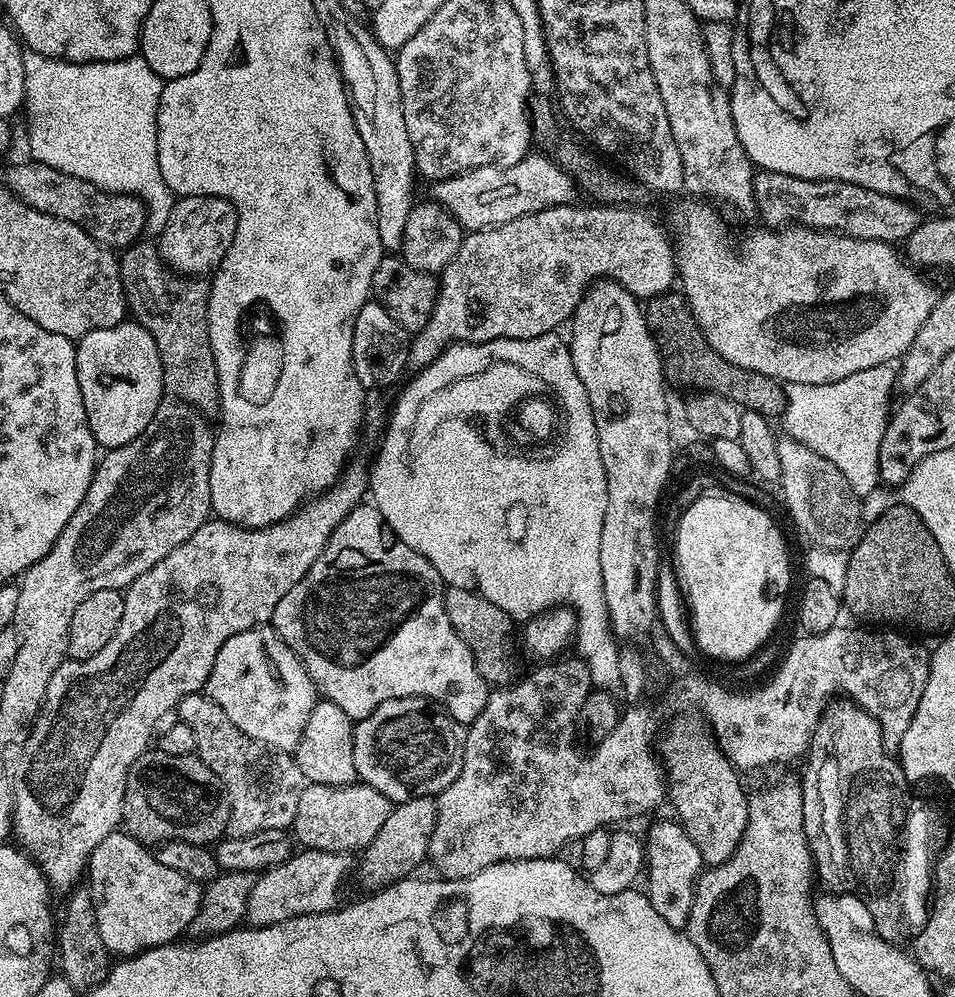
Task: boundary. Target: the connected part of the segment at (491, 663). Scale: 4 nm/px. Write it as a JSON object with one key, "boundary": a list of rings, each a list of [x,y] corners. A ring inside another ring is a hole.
{"boundary":[[[448,588],[444,593],[444,601],[450,626],[454,626],[462,642],[466,642],[470,654],[474,654],[478,674],[482,674],[489,686],[507,686],[513,683],[512,635],[515,632],[517,635],[518,628],[509,612],[494,606],[494,602],[489,602],[487,598],[482,598],[482,594],[461,588]]]}

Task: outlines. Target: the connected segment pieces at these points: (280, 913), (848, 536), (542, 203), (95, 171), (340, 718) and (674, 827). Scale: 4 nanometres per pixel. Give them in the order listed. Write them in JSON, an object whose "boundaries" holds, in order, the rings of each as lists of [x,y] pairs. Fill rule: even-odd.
{"boundaries":[[[[304,848],[286,862],[276,864],[256,876],[248,899],[247,923],[254,928],[274,926],[286,918],[330,912],[341,903],[340,883],[348,876],[347,855],[326,850]]],[[[787,434],[778,439],[778,458],[782,462],[779,483],[784,484],[784,504],[797,530],[805,532],[816,543],[813,545],[824,550],[844,550],[855,544],[862,531],[862,500],[850,488],[842,471]]],[[[529,154],[514,166],[475,168],[461,176],[435,181],[431,185],[431,199],[445,208],[468,232],[502,226],[506,222],[514,222],[514,218],[522,218],[538,210],[576,204],[578,189],[572,175],[559,168],[551,156],[539,155]]],[[[31,50],[24,53],[24,99],[26,101],[26,113],[28,112],[28,148],[32,151],[31,159],[37,164],[54,166],[54,170],[62,170],[62,174],[74,174],[74,178],[82,178],[94,186],[98,186],[107,192],[118,194],[130,194],[137,196],[148,205],[147,235],[152,238],[159,237],[164,231],[166,222],[170,218],[170,210],[176,201],[176,194],[166,186],[166,178],[162,178],[162,170],[158,170],[158,102],[162,98],[164,79],[144,61],[144,57],[137,54],[128,56],[124,60],[95,60],[89,64],[75,64],[69,60],[50,58],[46,54],[38,54]]],[[[317,699],[314,710],[310,710],[310,718],[306,718],[306,730],[302,730],[302,738],[294,749],[296,765],[302,770],[305,781],[310,784],[326,786],[346,786],[357,783],[354,770],[354,722],[342,710],[342,706],[334,706],[334,702]]],[[[675,819],[660,820],[646,835],[646,895],[650,906],[658,910],[658,915],[670,922],[670,926],[687,929],[692,903],[696,897],[696,881],[705,867],[698,846],[690,842],[690,834]]]]}

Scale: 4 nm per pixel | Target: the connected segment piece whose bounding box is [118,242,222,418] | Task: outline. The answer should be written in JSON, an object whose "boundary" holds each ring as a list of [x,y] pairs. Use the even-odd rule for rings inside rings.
{"boundary":[[[137,242],[123,249],[119,253],[120,261],[120,277],[122,278],[122,286],[124,287],[124,296],[128,300],[128,312],[133,316],[135,323],[140,324],[150,334],[150,338],[154,338],[154,346],[158,346],[158,358],[162,358],[162,374],[164,375],[164,390],[171,399],[184,400],[187,404],[192,404],[199,412],[203,412],[205,416],[212,418],[219,413],[222,407],[222,389],[218,382],[218,370],[214,362],[214,350],[210,346],[210,326],[208,325],[208,303],[210,302],[210,284],[207,279],[198,276],[186,276],[177,274],[173,268],[169,268],[165,264],[164,259],[160,256],[159,247],[155,243],[144,244],[145,242]]]}

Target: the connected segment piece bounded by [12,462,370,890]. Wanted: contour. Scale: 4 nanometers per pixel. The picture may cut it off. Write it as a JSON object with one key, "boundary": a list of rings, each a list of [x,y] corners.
{"boundary":[[[349,463],[345,467],[343,474],[333,488],[329,488],[327,492],[322,492],[311,500],[305,500],[281,524],[271,524],[265,528],[240,528],[236,524],[227,524],[222,519],[210,518],[205,524],[198,526],[198,530],[189,540],[182,542],[182,546],[178,546],[170,554],[166,554],[166,558],[162,558],[162,562],[158,562],[153,568],[146,570],[146,574],[139,576],[126,589],[122,622],[118,622],[118,630],[114,634],[114,638],[110,638],[110,642],[106,642],[106,646],[102,646],[102,650],[98,650],[98,654],[85,660],[66,658],[56,667],[50,678],[50,686],[46,686],[44,701],[40,703],[40,713],[37,714],[36,721],[33,722],[27,733],[26,743],[23,745],[23,748],[25,747],[24,765],[21,766],[20,773],[15,773],[12,790],[12,836],[15,843],[27,852],[43,870],[44,877],[48,879],[48,883],[53,889],[75,889],[85,875],[88,860],[92,857],[92,851],[98,846],[98,842],[102,842],[102,838],[106,838],[121,827],[124,818],[124,795],[126,794],[128,771],[141,754],[149,751],[151,744],[148,743],[151,740],[153,743],[154,729],[159,725],[162,714],[173,711],[180,699],[186,694],[201,691],[207,685],[208,675],[214,666],[214,658],[218,658],[218,650],[222,650],[222,646],[226,646],[226,638],[234,638],[234,634],[242,634],[242,630],[258,628],[271,621],[278,602],[282,602],[284,595],[293,586],[298,586],[298,582],[302,582],[306,570],[310,570],[310,566],[314,566],[318,554],[322,554],[326,542],[330,542],[330,534],[334,534],[334,530],[344,521],[346,514],[355,510],[369,495],[369,469],[365,465],[363,468],[362,465],[356,463]]]}

